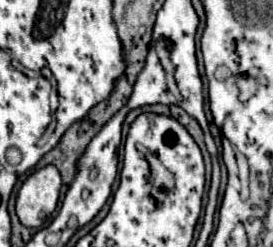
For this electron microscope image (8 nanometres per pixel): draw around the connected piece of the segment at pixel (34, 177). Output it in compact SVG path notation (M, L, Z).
M55 166L35 170L17 192L17 218L27 228L41 228L55 212L59 202L61 176Z

